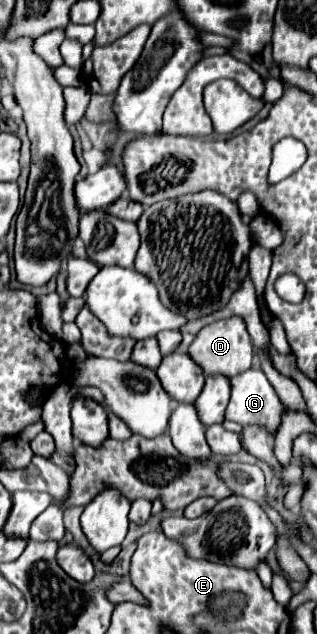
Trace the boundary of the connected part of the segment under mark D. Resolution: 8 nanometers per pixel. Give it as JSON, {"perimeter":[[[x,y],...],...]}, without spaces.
{"perimeter":[[[226,318],[226,320],[216,320],[208,326],[204,326],[194,342],[188,348],[188,356],[200,364],[200,368],[210,376],[210,374],[222,374],[226,378],[236,376],[240,372],[246,372],[252,368],[252,358],[254,358],[254,348],[250,342],[250,336],[246,332],[246,326],[240,318]]]}

